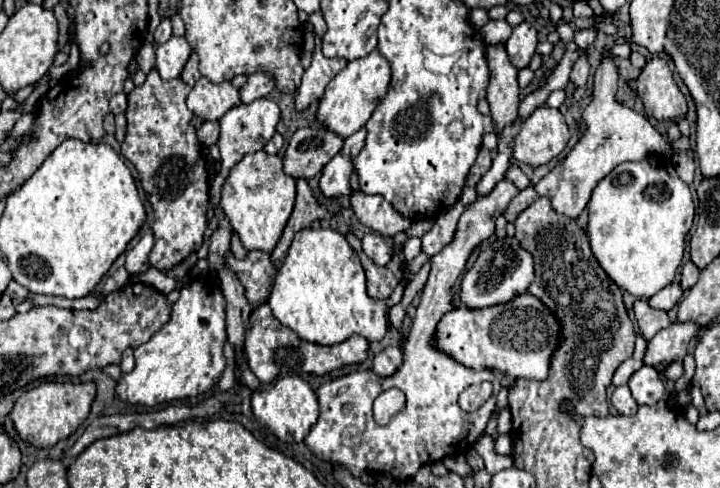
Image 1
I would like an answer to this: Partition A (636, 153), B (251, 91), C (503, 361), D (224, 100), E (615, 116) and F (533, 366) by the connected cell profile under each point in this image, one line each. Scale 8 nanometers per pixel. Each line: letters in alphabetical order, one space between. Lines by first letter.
A E
B
C F
D

